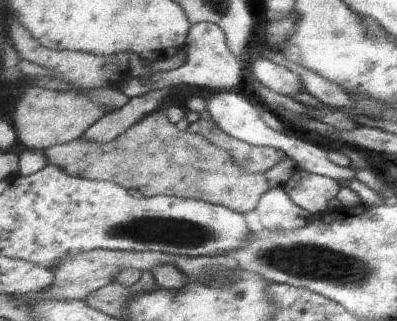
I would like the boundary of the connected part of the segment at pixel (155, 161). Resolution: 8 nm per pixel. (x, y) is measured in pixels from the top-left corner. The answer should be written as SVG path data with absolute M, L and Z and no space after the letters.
M162 109L144 116L115 140L106 144L87 142L80 137L67 144L52 146L44 152L48 163L62 167L70 175L87 180L107 180L126 190L138 189L142 195L148 197L172 195L177 198L194 198L227 207L243 215L255 209L258 200L269 188L265 173L244 172L235 161L232 161L228 152L211 144L201 135L178 130L176 124L168 119L167 113Z

